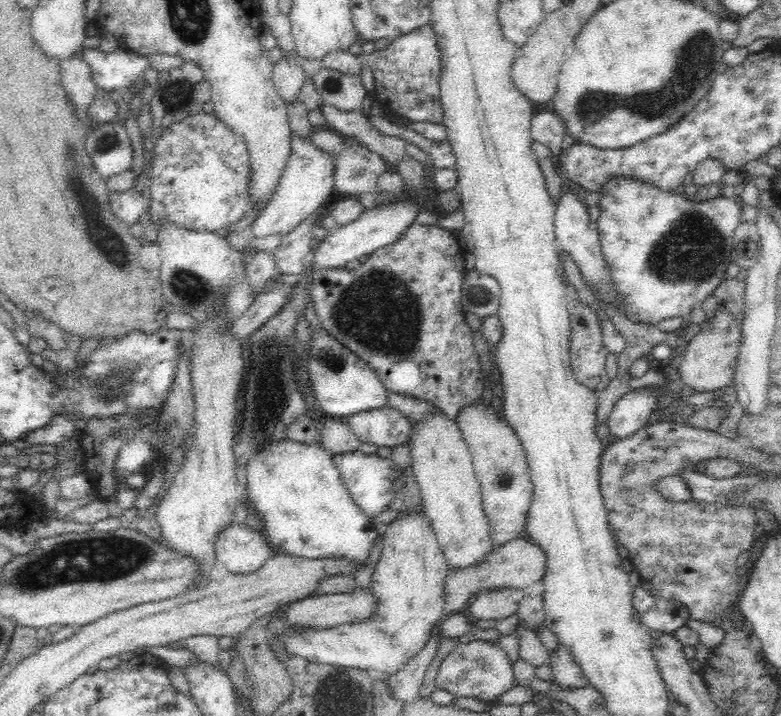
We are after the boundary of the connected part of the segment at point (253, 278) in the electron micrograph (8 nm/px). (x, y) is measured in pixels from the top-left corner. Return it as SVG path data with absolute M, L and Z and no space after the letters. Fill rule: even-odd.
M258 251L246 264L247 280L251 297L256 298L264 291L270 280L279 273L273 251Z

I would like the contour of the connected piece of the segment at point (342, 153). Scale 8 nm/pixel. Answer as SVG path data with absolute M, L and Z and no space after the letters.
M330 130L312 131L307 139L314 143L320 150L333 154L334 170L333 170L333 186L334 189L343 196L362 196L364 192L374 192L379 194L378 190L378 176L382 172L390 168L387 162L377 153L370 149L363 147L356 142L348 145L345 137Z

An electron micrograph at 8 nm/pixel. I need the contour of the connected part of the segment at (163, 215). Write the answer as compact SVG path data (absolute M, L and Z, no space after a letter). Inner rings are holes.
M192 112L180 122L173 122L162 131L162 135L156 139L154 145L154 153L152 154L153 166L150 178L150 199L149 199L149 213L156 224L160 226L160 222L173 222L178 228L185 228L186 230L194 230L196 232L216 232L220 228L227 228L229 224L234 224L242 220L248 211L248 204L250 204L250 195L248 195L248 184L250 184L250 163L248 162L248 147L242 139L242 135L237 135L228 125L224 124L214 113Z

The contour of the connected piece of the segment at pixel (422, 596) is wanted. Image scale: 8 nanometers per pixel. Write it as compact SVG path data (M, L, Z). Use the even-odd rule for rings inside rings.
M420 510L420 512L406 512L402 516L396 516L396 520L388 524L387 531L383 535L384 549L369 584L369 589L377 600L372 616L360 620L359 623L339 624L332 628L322 628L322 630L308 630L287 626L283 610L276 612L268 624L268 631L271 638L281 644L280 652L300 656L302 659L318 664L336 664L344 668L368 670L382 677L396 674L400 668L404 668L404 664L408 664L424 648L432 630L442 621L440 620L444 612L442 606L446 602L444 580L448 574L449 564L428 520L425 512Z

